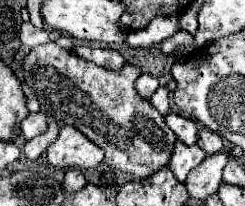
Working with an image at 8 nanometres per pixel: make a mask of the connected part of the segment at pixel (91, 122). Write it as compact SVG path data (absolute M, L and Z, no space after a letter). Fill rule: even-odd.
M55 42L35 46L23 60L25 84L39 100L41 110L55 120L81 130L105 150L105 164L119 168L133 178L151 176L151 172L167 166L177 140L167 124L163 124L159 110L137 94L135 80L139 76L139 66L125 64L121 70L105 70Z

